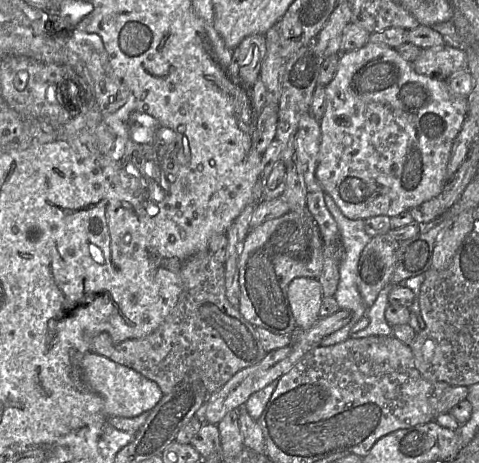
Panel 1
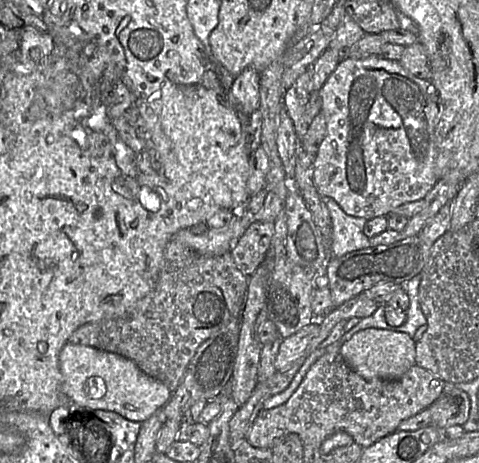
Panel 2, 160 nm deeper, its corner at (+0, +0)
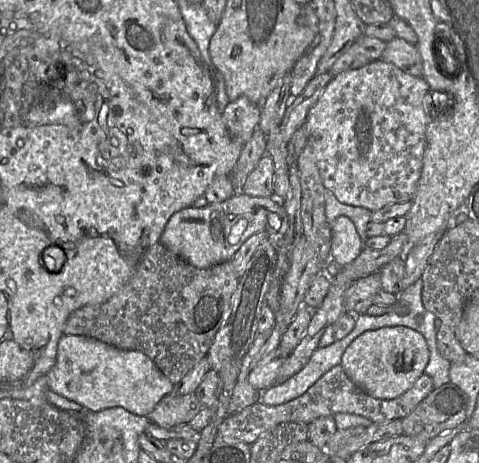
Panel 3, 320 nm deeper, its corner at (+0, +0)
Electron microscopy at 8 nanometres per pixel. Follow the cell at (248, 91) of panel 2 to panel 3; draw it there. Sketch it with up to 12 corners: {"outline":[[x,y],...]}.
{"outline":[[241,96],[222,113],[228,131],[245,144],[259,128],[261,106]]}

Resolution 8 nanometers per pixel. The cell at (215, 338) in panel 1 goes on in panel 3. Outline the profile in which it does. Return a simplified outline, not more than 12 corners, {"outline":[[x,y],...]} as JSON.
{"outline":[[161,243],[63,333],[141,351],[175,385],[239,278]]}

